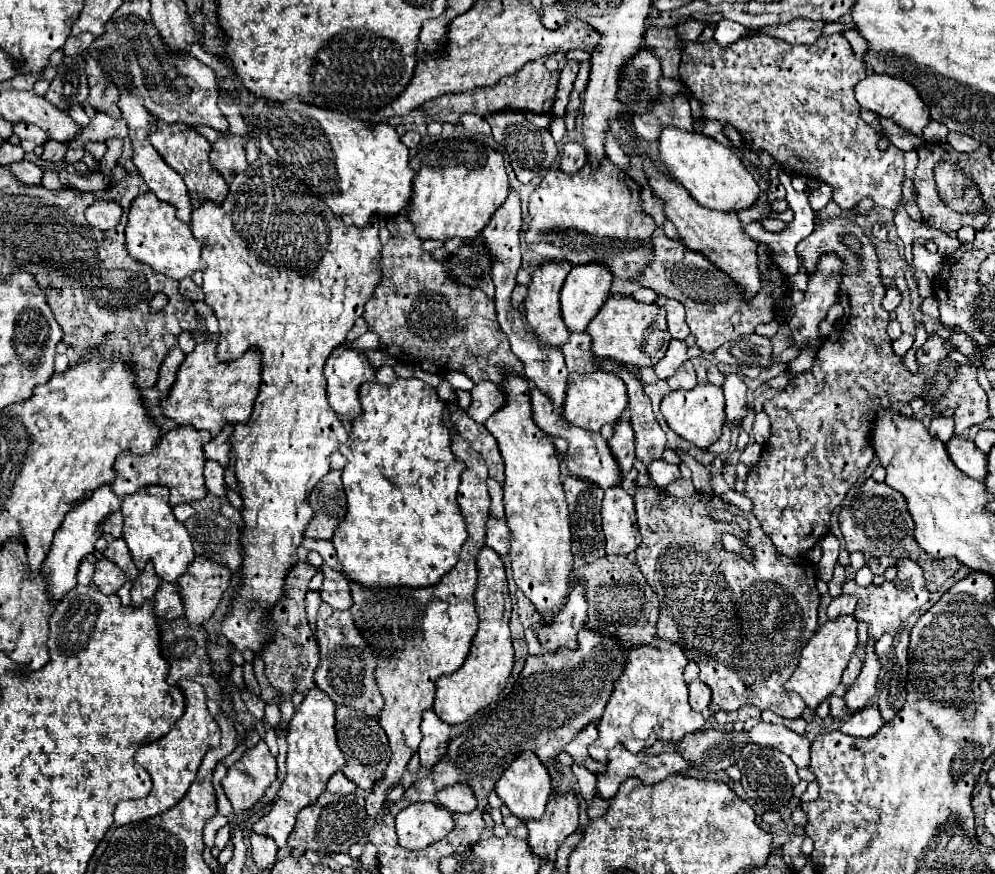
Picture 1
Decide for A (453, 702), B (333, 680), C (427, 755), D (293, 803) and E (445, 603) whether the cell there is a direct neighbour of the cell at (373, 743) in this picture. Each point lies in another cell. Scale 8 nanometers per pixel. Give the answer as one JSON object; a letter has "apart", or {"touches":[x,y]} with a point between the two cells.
{"A":"apart","B":{"touches":[359,711]},"C":"apart","D":{"touches":[337,740]},"E":{"touches":[390,750]}}

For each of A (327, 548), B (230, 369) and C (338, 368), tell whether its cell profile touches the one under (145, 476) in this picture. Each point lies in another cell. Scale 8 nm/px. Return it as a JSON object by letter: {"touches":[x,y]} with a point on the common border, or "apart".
{"A":"apart","B":{"touches":[197,429]},"C":"apart"}

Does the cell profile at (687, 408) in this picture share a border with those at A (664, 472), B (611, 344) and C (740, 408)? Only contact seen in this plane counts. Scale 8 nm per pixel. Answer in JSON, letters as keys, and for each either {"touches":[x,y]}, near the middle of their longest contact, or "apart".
{"A":"apart","B":"apart","C":{"touches":[724,403]}}

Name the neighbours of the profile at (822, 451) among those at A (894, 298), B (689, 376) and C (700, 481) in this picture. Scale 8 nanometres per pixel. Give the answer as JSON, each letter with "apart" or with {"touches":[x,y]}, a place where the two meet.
{"A":{"touches":[881,304]},"B":"apart","C":"apart"}

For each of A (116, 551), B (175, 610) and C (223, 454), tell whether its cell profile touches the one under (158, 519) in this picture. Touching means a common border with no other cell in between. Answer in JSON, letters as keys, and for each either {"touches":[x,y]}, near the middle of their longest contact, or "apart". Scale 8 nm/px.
{"A":{"touches":[130,555]},"B":{"touches":[169,581]},"C":"apart"}

